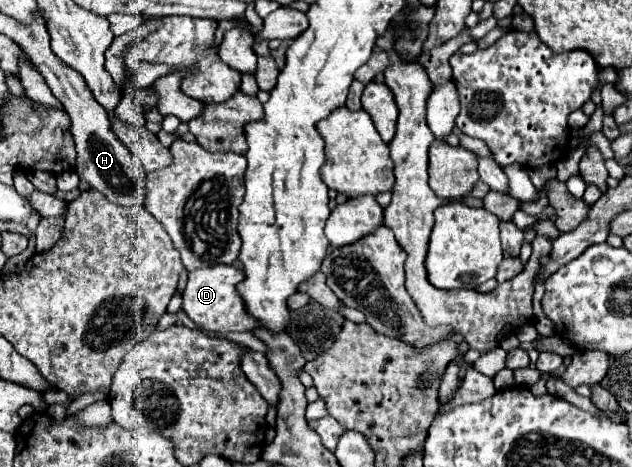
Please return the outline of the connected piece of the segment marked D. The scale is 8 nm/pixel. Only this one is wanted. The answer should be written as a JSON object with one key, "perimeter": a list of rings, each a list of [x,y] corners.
{"perimeter":[[[210,266],[210,268],[202,268],[202,270],[194,270],[188,272],[188,284],[186,290],[182,294],[182,310],[188,314],[188,318],[200,328],[200,330],[208,330],[208,332],[220,332],[220,334],[228,334],[228,332],[252,332],[256,330],[258,322],[254,318],[250,318],[244,310],[244,302],[238,296],[236,284],[242,278],[244,272],[238,266]]]}

